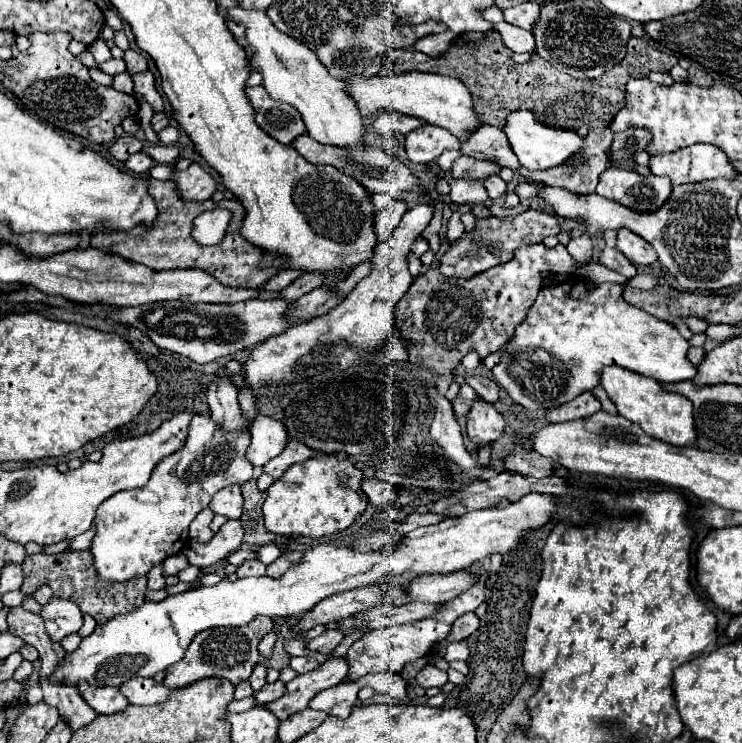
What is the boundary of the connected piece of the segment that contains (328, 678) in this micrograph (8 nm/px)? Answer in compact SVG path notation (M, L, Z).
M329 655L327 661L321 663L317 669L297 675L293 681L289 681L287 693L281 699L269 703L267 709L273 711L283 721L293 713L303 711L311 701L311 697L315 697L319 691L341 683L347 675L347 669L349 669L349 663L345 657Z

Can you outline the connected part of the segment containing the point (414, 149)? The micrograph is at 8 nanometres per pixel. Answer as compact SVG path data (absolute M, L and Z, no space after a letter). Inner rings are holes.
M423 125L417 131L411 131L405 137L405 149L407 149L407 157L413 163L433 163L439 159L439 155L447 149L459 149L459 141L449 135L449 131L445 131L443 127L433 127L433 125Z

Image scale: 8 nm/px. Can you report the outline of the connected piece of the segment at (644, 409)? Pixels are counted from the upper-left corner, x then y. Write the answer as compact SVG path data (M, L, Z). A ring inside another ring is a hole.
M605 367L601 373L601 387L617 405L619 415L641 425L641 429L647 435L677 447L689 447L697 441L697 431L693 423L693 405L689 403L689 399L685 399L685 395L669 393L655 379L637 375L625 367Z

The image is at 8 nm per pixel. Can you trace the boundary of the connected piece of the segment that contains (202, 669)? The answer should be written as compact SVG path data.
M253 619L253 623L247 623L245 627L221 627L213 631L201 631L201 635L195 635L189 643L189 651L185 651L185 659L181 663L175 663L167 669L165 683L169 687L185 687L193 681L205 679L205 677L225 677L233 685L245 681L251 677L255 665L261 661L259 643L263 635L273 629L271 619Z

